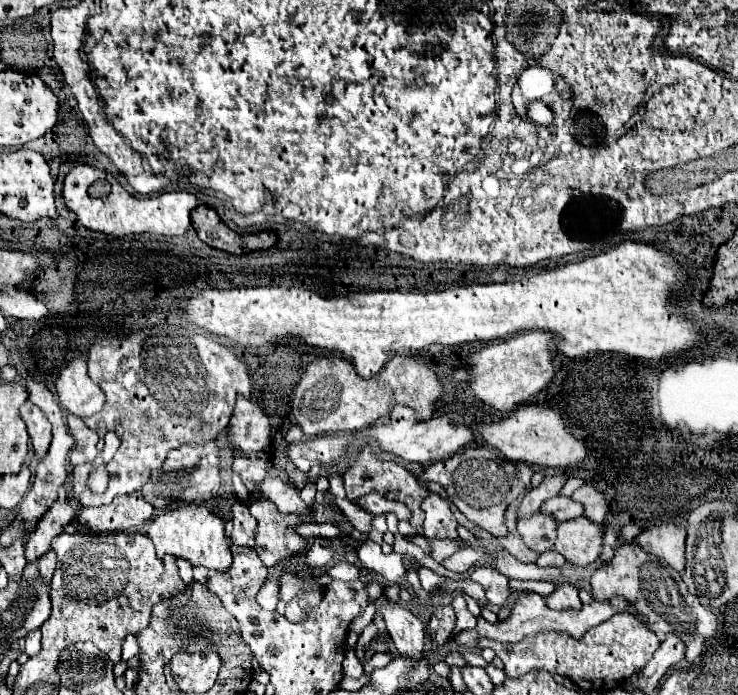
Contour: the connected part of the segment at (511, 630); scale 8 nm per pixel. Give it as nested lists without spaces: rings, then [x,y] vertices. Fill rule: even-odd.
[[[526,592],[518,598],[516,606],[512,608],[512,614],[506,618],[506,620],[500,620],[498,624],[494,625],[486,621],[483,617],[478,618],[476,627],[473,630],[462,630],[454,636],[454,642],[456,644],[462,644],[462,646],[472,646],[476,648],[481,638],[490,638],[502,643],[514,644],[528,638],[528,636],[536,636],[540,632],[564,632],[568,634],[570,638],[582,638],[588,628],[592,626],[598,626],[602,622],[606,622],[608,618],[612,618],[614,614],[618,612],[634,612],[634,606],[630,606],[630,602],[626,602],[626,598],[612,598],[610,602],[598,602],[598,600],[592,600],[590,604],[584,604],[582,610],[550,610],[546,606],[546,598],[536,594],[536,592]]]

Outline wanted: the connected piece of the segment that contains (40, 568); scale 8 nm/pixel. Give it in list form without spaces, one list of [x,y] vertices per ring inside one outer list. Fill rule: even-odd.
[[[48,550],[46,554],[42,554],[42,558],[38,562],[34,562],[34,568],[36,568],[36,576],[52,578],[54,568],[56,568],[56,554],[52,550]]]

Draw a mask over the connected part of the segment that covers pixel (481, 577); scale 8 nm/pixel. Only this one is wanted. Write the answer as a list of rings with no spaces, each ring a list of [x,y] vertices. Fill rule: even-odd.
[[[474,566],[470,570],[470,580],[482,584],[482,588],[486,590],[486,598],[492,604],[504,606],[508,596],[510,596],[510,588],[508,588],[508,578],[500,572],[496,572],[490,566]]]

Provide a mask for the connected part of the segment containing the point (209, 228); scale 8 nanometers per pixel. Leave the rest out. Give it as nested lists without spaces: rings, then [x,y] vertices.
[[[200,204],[192,212],[192,222],[194,222],[194,228],[196,228],[200,240],[204,240],[208,246],[220,248],[220,250],[230,252],[230,254],[244,254],[244,252],[250,252],[250,250],[270,248],[278,240],[278,234],[272,232],[272,230],[238,234],[238,232],[230,230],[220,220],[220,216],[216,214],[214,208],[210,208],[206,204]]]

